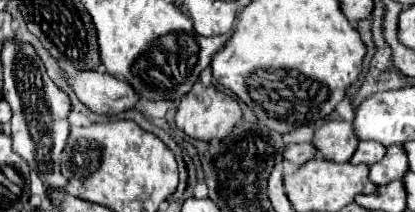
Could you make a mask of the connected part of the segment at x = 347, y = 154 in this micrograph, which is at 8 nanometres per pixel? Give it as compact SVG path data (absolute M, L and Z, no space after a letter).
M328 121L314 129L316 149L332 161L350 161L358 147L358 137L350 121Z

